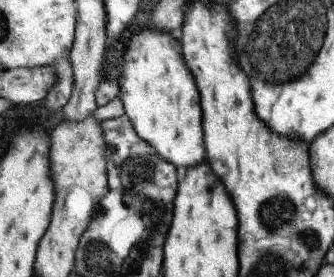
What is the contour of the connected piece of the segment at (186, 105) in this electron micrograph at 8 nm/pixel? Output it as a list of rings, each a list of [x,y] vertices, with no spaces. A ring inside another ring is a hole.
[[[141,28],[137,30],[129,46],[122,56],[121,72],[117,82],[119,82],[120,91],[119,100],[121,100],[124,114],[130,120],[134,131],[144,141],[151,145],[157,156],[167,162],[171,162],[179,173],[179,168],[187,168],[197,164],[203,158],[204,144],[201,136],[202,112],[200,109],[200,96],[187,65],[182,57],[180,42],[174,39],[173,32],[152,31],[150,28]]]

